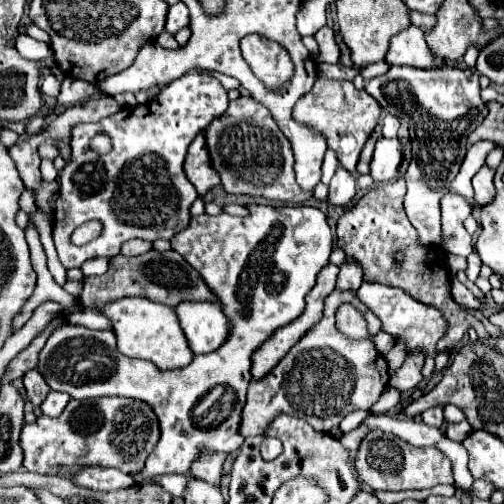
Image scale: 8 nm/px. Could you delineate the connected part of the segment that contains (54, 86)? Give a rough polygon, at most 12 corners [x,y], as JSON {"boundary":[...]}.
{"boundary":[[48,75],[40,91],[48,97],[60,93],[60,83],[54,75]]}

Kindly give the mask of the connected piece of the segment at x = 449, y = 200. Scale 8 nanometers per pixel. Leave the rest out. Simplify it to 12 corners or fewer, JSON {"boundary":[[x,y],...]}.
{"boundary":[[442,197],[442,247],[468,257],[474,241],[464,229],[464,199]]}

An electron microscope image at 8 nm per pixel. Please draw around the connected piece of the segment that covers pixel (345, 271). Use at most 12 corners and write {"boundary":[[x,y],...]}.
{"boundary":[[344,263],[338,273],[336,289],[356,291],[362,285],[360,267]]}

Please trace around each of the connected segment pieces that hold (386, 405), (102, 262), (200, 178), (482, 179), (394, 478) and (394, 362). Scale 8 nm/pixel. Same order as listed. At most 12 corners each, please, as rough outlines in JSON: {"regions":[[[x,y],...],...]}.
{"regions":[[[386,387],[372,407],[376,415],[386,413],[400,401],[400,391]],[[88,259],[84,275],[102,275],[108,271],[110,259]],[[204,135],[188,147],[188,179],[204,197],[220,185],[220,177],[208,163]],[[486,165],[472,179],[476,203],[492,203],[494,171]],[[372,431],[354,467],[376,491],[452,485],[434,447]],[[396,343],[385,355],[387,363],[397,370],[408,352],[404,343]]]}

